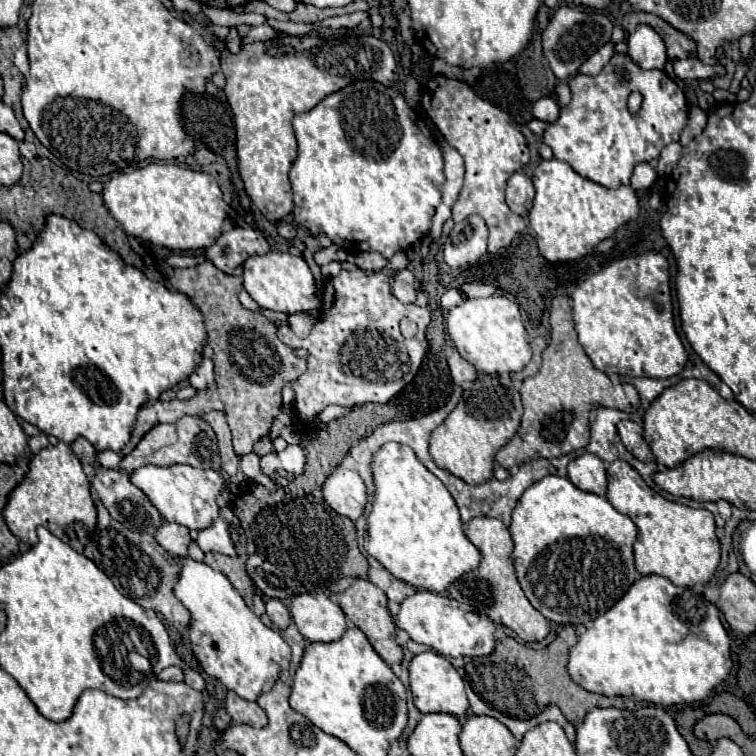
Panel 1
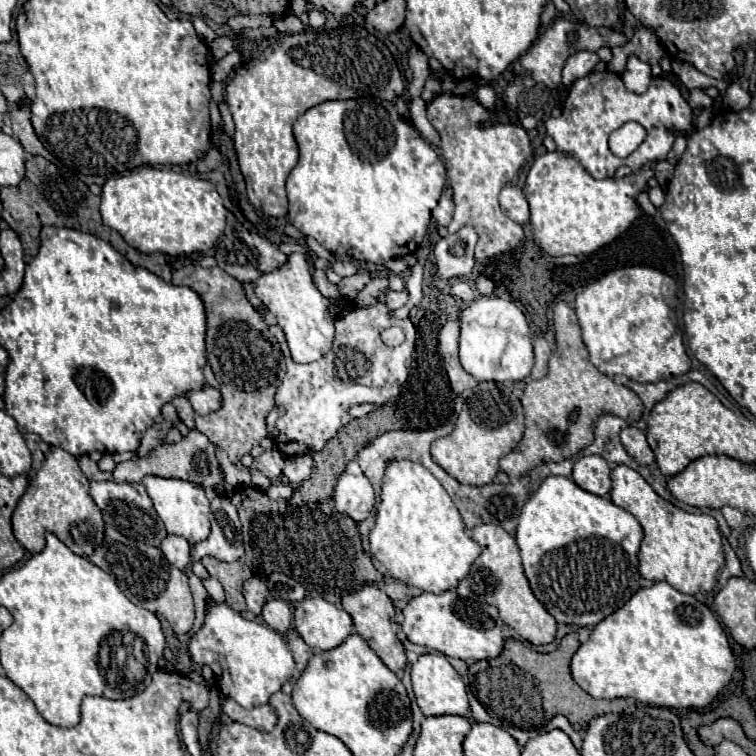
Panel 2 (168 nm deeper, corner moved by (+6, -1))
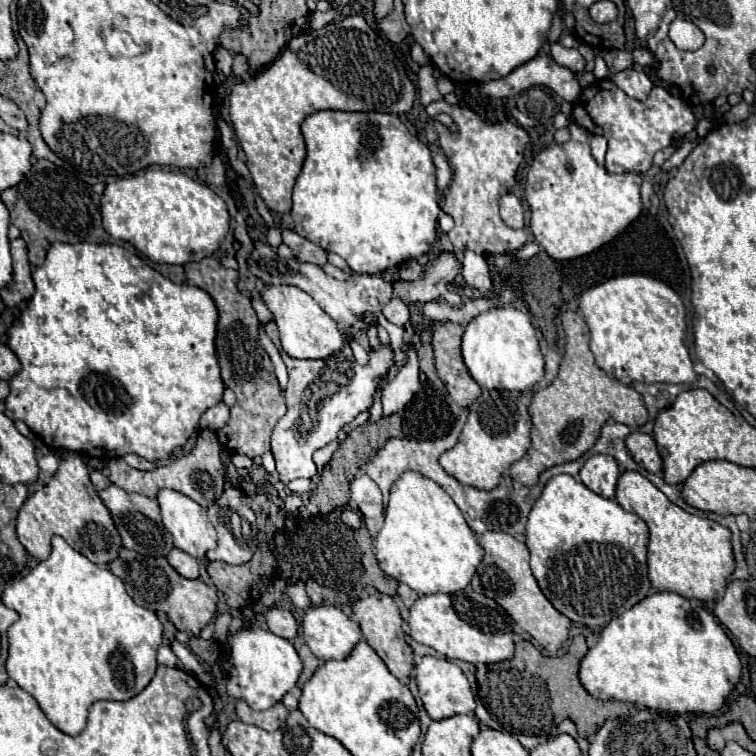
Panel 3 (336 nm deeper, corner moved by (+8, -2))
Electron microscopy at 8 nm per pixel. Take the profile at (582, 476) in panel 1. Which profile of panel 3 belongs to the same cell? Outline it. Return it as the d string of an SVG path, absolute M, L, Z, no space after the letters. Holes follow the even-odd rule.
M596 454L586 460L586 464L580 470L580 480L596 494L604 498L614 498L616 480L618 480L618 466L614 458L608 458L606 454Z

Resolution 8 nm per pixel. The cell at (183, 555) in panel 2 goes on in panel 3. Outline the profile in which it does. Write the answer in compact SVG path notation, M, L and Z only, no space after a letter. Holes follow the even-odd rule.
M172 548L168 554L168 562L178 574L184 574L184 578L198 578L198 560L192 558L190 554Z

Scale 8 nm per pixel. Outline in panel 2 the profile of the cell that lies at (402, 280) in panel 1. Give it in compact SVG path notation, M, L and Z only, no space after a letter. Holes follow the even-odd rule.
M388 291L386 293L386 307L388 309L400 309L408 303L408 293L396 293L396 291Z

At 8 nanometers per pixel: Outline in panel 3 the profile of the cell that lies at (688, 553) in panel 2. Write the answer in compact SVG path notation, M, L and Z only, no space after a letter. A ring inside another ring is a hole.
M624 470L616 486L616 502L638 514L650 530L648 542L648 578L656 590L676 592L684 598L714 602L724 596L726 580L734 572L730 530L708 518L698 518L672 504L648 478Z

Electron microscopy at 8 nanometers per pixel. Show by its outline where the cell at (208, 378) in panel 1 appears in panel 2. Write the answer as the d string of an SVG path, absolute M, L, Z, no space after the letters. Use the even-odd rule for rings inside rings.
M206 387L202 391L190 391L188 399L196 411L196 415L206 415L214 413L222 407L222 395L214 387Z

